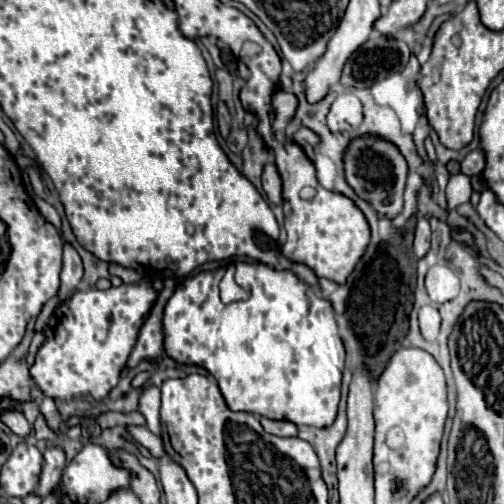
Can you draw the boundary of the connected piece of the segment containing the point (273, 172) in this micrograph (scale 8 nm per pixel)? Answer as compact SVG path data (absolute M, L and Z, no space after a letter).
M265 164L263 170L263 190L271 204L281 204L281 178L275 164Z

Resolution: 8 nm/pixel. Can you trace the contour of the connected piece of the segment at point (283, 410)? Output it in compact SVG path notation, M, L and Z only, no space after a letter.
M239 262L235 280L251 292L249 300L223 304L219 298L219 280L225 268L187 276L175 286L175 292L163 310L165 352L179 364L205 368L219 384L219 390L231 410L259 414L271 420L289 420L297 426L331 426L337 416L339 390L345 365L345 348L337 332L331 302L319 298L315 288L305 284L293 272L275 270L267 264Z

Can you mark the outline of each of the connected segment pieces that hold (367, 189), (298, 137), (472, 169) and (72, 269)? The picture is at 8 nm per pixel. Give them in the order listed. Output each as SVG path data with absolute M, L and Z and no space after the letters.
M355 138L347 148L345 176L347 176L347 182L353 186L353 190L357 192L357 196L371 202L371 206L377 212L389 218L395 218L399 214L403 206L407 162L393 144L377 138Z
M299 128L299 130L293 134L293 140L305 150L305 154L307 154L311 160L315 160L315 148L319 146L321 138L319 138L313 130L309 130L309 128Z
M481 148L469 152L465 156L465 160L461 162L461 172L467 174L467 176L475 176L475 174L481 174L485 170L485 152Z
M64 242L63 272L60 274L60 289L58 292L61 300L66 300L73 294L75 286L81 282L81 278L83 278L81 258L69 242Z

